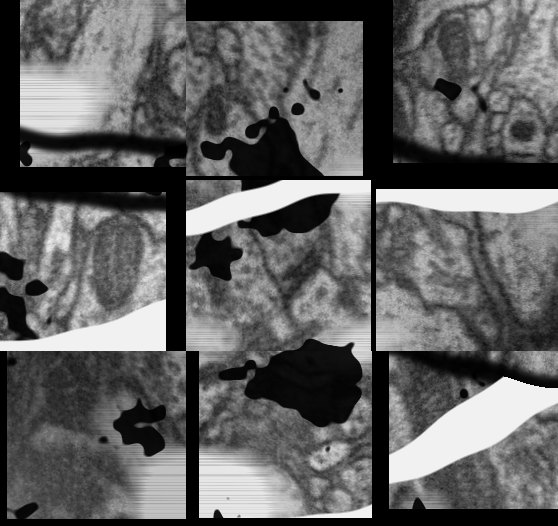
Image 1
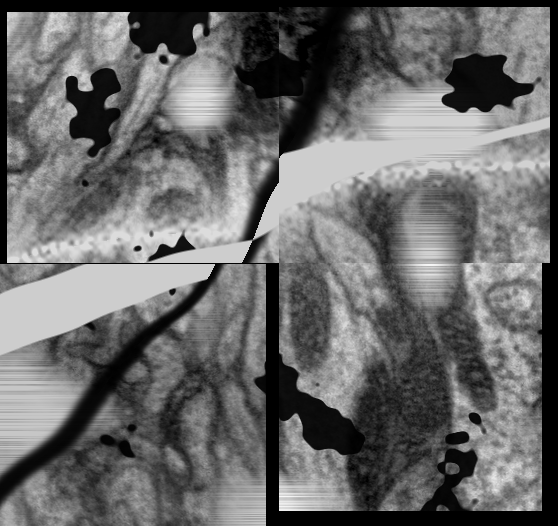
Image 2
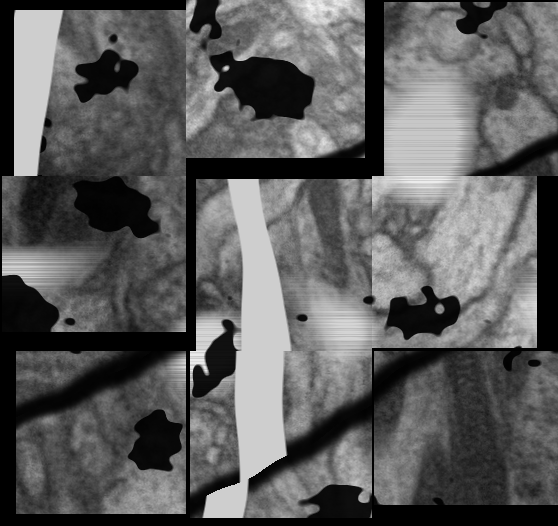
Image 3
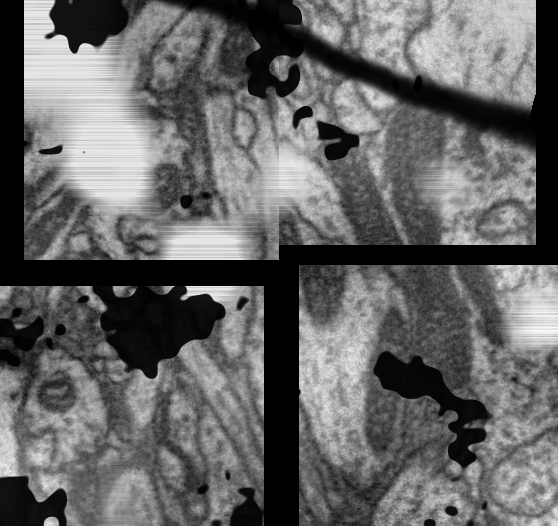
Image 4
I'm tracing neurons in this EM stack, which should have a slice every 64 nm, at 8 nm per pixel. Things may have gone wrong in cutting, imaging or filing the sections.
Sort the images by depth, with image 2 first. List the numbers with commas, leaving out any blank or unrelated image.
2, 4, 3, 1

